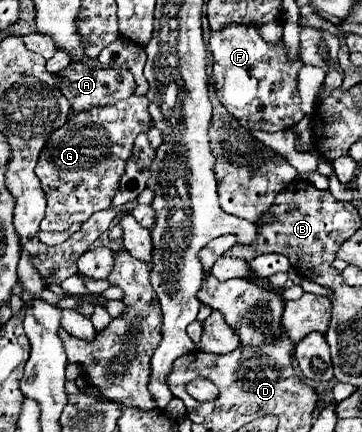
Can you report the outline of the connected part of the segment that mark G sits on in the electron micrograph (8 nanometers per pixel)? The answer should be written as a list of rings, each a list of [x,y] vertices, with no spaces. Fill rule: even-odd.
[[[130,96],[112,106],[90,108],[70,116],[70,120],[50,134],[36,164],[36,176],[46,192],[48,208],[40,230],[64,232],[74,222],[86,222],[94,212],[110,208],[116,182],[124,174],[124,162],[132,152],[136,134],[152,122],[146,96]]]

